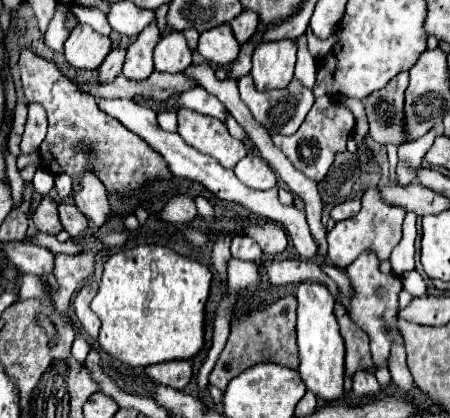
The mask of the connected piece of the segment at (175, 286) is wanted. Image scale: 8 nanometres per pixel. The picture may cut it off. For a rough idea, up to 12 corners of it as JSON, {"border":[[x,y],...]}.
{"border":[[162,244],[104,264],[100,346],[192,358],[212,274]]}

